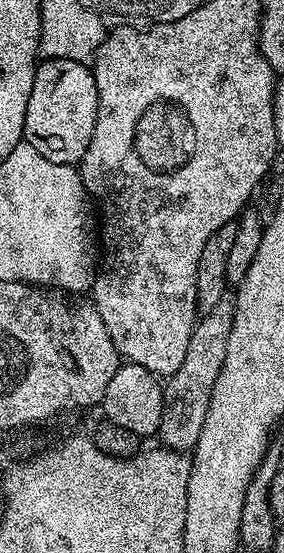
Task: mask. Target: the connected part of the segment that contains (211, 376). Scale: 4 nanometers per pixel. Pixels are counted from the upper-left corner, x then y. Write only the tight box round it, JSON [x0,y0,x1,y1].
[157,293,234,452]

